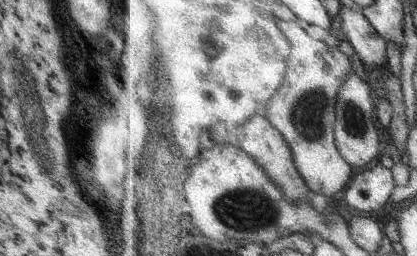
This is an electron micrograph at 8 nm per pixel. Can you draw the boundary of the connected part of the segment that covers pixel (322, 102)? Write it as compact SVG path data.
M279 20L279 26L292 44L292 54L288 56L288 74L284 76L284 83L281 83L278 94L268 100L264 113L285 135L292 148L297 168L309 188L321 195L335 196L337 192L348 186L353 176L353 167L344 156L341 156L336 143L336 96L341 95L340 88L353 74L351 60L337 46L331 48L327 43L311 38L311 35L307 34L299 24L295 24L295 21Z

